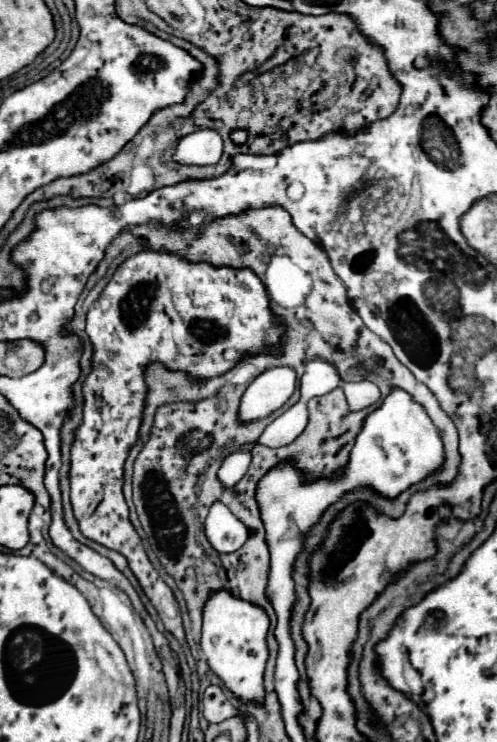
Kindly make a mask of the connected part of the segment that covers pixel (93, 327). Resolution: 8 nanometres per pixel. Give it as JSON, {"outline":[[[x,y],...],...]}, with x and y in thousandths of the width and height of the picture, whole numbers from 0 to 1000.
{"outline":[[[282,338],[258,346],[229,368],[221,381],[209,387],[193,408],[173,425],[173,451],[185,460],[185,489],[181,505],[165,516],[169,532],[169,565],[149,581],[149,594],[141,602],[141,678],[149,697],[169,724],[245,745],[258,753],[266,772],[274,775],[294,805],[318,823],[334,850],[342,850],[374,880],[378,896],[394,902],[382,872],[370,861],[370,845],[362,832],[362,818],[350,807],[346,794],[322,780],[318,770],[306,764],[286,726],[270,716],[258,699],[258,681],[245,667],[245,640],[249,621],[262,602],[278,594],[278,578],[286,570],[286,551],[294,538],[290,497],[306,487],[326,487],[338,497],[374,500],[386,511],[423,511],[467,497],[499,476],[559,476],[571,441],[559,435],[563,427],[547,425],[539,414],[539,398],[531,381],[507,363],[471,360],[431,360],[423,354],[386,354],[358,341],[338,338]]]}

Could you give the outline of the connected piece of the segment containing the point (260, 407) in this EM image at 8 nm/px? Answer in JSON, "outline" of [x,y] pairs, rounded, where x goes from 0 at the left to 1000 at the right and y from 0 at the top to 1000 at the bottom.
{"outline":[[[547,495],[523,503],[491,527],[483,543],[483,567],[527,565],[563,551],[596,524],[596,500],[588,495]]]}

